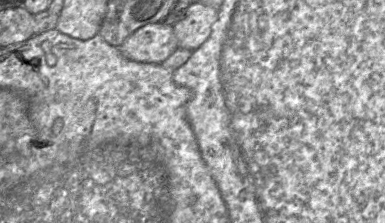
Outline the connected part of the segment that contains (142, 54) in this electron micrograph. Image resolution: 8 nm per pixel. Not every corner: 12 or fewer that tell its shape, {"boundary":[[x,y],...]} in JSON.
{"boundary":[[173,25],[137,29],[118,48],[129,60],[161,64],[178,48]]}

